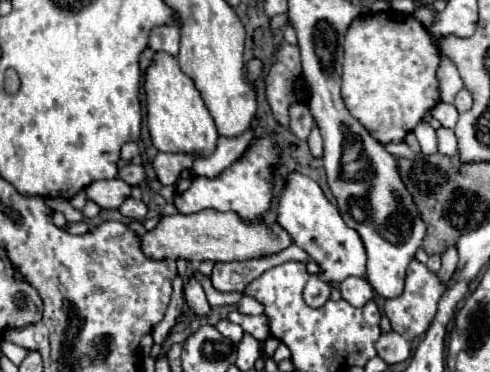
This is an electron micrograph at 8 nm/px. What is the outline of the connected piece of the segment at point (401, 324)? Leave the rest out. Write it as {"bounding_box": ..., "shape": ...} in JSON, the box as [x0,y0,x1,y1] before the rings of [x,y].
{"bounding_box":[384,259,446,341],"shape":[[[412,259],[408,265],[408,271],[406,271],[406,287],[404,287],[402,295],[398,295],[394,299],[386,299],[386,305],[384,305],[384,313],[390,319],[392,329],[396,333],[400,333],[402,337],[406,337],[408,341],[424,335],[436,315],[438,299],[442,297],[444,289],[446,287],[440,283],[440,279],[432,271],[428,271],[428,267],[424,263]]]}

